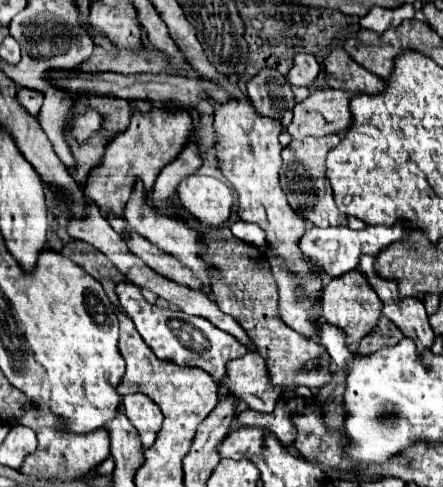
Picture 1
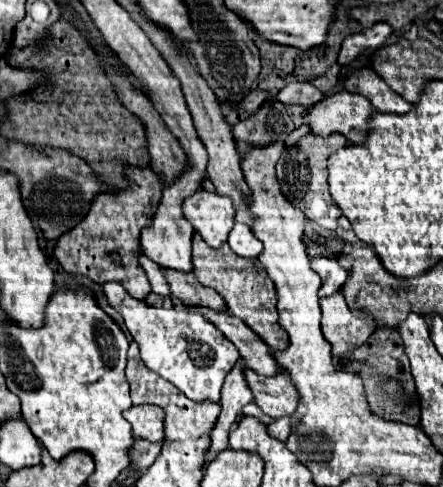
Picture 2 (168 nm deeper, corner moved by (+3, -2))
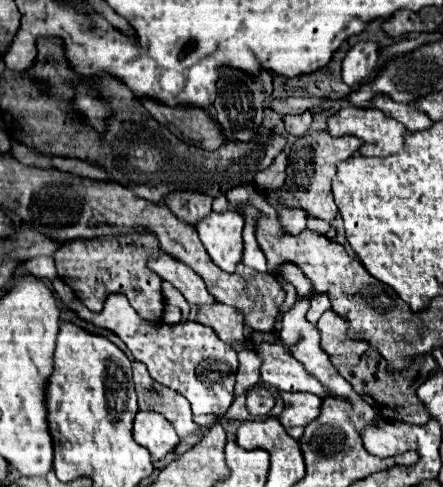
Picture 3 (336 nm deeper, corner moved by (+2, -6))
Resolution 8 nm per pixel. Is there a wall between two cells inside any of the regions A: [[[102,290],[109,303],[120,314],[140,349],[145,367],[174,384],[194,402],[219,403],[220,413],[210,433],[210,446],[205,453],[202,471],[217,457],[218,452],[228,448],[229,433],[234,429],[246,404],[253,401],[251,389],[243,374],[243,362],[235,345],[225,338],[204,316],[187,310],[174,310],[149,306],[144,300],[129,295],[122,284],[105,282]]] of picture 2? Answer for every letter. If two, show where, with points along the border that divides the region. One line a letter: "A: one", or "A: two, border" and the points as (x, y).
A: two, border (240, 362), (236, 363), (225, 376), (220, 389), (219, 402)

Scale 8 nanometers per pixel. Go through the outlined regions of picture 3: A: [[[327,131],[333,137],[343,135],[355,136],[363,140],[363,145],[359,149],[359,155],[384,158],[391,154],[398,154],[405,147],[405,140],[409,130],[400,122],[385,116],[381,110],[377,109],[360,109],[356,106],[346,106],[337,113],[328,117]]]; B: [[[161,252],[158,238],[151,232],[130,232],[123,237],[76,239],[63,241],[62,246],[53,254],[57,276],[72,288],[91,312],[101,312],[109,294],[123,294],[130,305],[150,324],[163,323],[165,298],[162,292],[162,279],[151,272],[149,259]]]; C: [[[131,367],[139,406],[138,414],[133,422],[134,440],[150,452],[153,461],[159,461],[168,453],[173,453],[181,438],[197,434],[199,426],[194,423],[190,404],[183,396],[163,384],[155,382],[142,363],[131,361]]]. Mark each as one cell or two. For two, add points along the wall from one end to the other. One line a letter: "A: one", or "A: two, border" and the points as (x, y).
A: one
B: one
C: two, border (139, 410), (150, 409), (158, 411), (172, 424), (177, 434), (181, 437)

